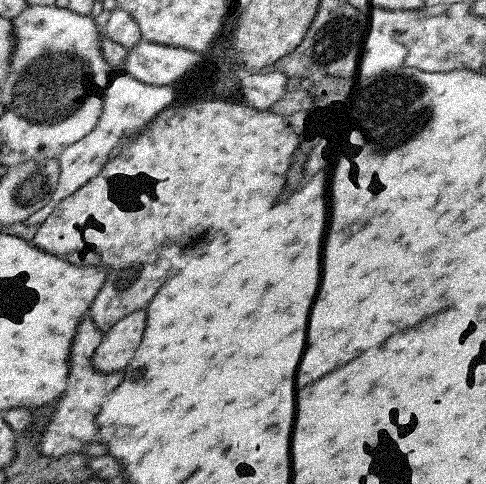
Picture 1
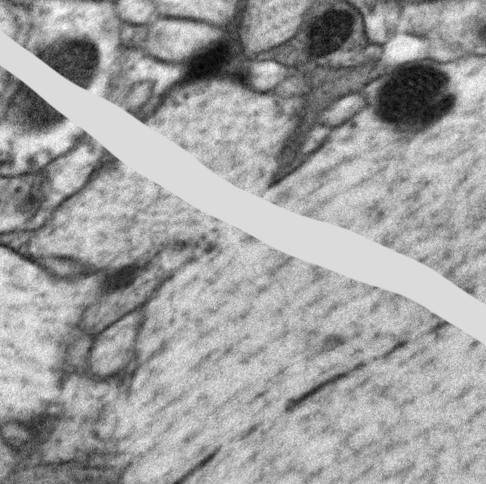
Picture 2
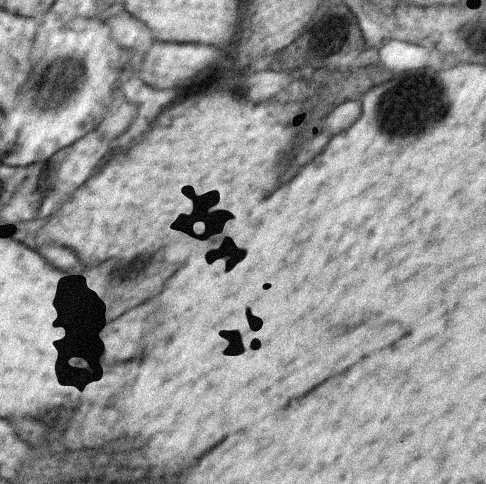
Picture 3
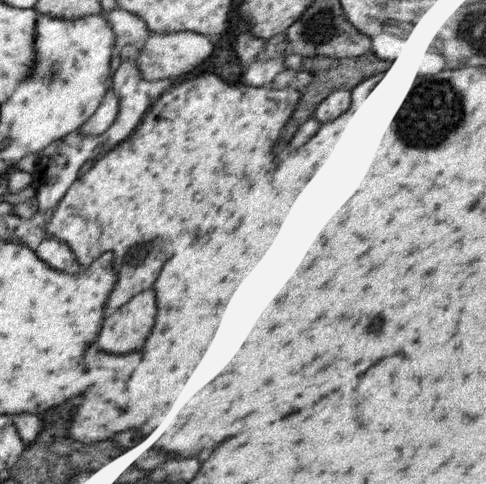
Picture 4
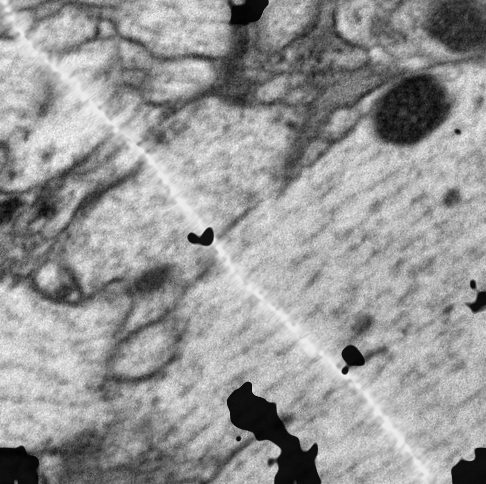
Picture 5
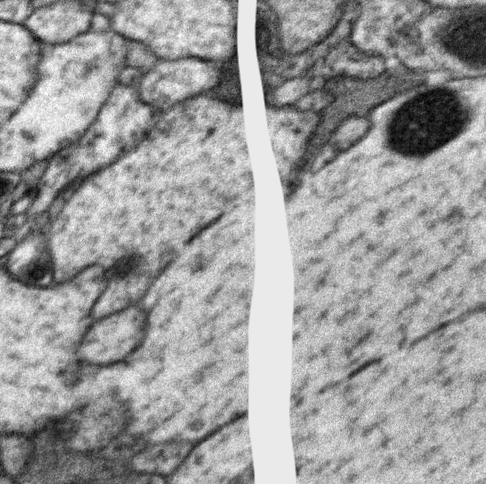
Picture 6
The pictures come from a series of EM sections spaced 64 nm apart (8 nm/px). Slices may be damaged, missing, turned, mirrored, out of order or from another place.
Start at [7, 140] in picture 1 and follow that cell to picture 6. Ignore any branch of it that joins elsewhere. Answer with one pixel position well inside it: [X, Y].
[74, 80]

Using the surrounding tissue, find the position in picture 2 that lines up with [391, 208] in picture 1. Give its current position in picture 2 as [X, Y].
[413, 193]

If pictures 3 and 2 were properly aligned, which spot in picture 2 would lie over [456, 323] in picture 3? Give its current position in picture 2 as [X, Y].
[448, 336]

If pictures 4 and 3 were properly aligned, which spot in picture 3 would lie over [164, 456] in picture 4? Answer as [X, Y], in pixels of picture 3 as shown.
[162, 454]

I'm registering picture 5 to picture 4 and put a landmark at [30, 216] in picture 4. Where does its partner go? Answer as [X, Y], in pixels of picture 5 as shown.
[30, 246]

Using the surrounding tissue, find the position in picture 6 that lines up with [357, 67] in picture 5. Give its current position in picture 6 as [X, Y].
[370, 78]

